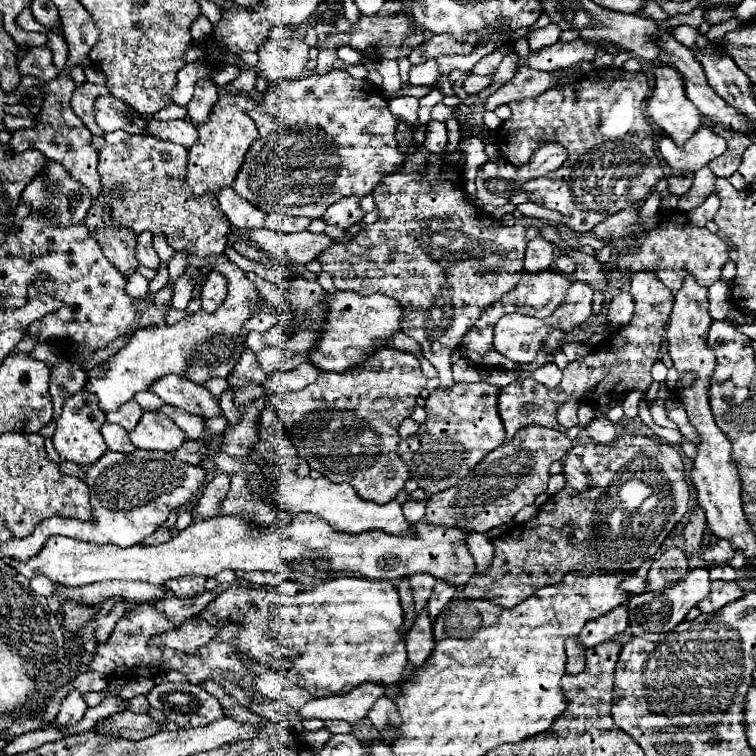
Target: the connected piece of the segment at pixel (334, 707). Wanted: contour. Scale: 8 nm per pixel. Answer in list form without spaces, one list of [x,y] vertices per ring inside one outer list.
[[[368,681],[356,689],[352,689],[348,695],[330,695],[308,701],[302,711],[298,713],[300,719],[344,719],[348,723],[356,723],[358,719],[364,719],[378,697],[384,695],[384,685],[378,681]]]

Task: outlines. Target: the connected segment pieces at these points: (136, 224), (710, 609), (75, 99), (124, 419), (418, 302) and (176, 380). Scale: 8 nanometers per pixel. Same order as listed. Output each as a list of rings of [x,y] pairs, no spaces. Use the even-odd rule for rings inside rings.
[[[126,131],[106,133],[106,147],[100,151],[98,173],[104,183],[104,199],[94,203],[84,223],[94,231],[100,225],[102,211],[110,209],[116,225],[128,225],[136,235],[150,231],[164,233],[176,251],[208,257],[220,255],[226,249],[230,223],[220,205],[210,195],[196,197],[186,183],[186,149],[174,143],[164,143],[154,137],[130,135]]]
[[[712,581],[710,585],[710,593],[706,599],[702,599],[696,607],[702,613],[714,613],[718,609],[722,609],[724,605],[728,605],[730,601],[736,601],[744,595],[744,591],[736,585],[736,583],[726,583],[726,581]]]
[[[84,83],[76,87],[72,95],[72,111],[82,119],[82,123],[90,129],[90,133],[100,133],[94,121],[94,101],[104,95],[110,95],[110,91],[104,85],[94,85],[94,83]]]
[[[128,401],[124,403],[118,411],[112,411],[106,415],[110,423],[118,423],[122,425],[126,431],[132,431],[136,427],[136,423],[140,421],[142,417],[142,407],[136,403],[136,401]]]
[[[418,147],[400,171],[388,175],[388,179],[384,179],[384,183],[376,187],[374,201],[378,209],[378,219],[372,225],[360,229],[350,243],[332,243],[316,257],[322,269],[334,279],[336,289],[358,291],[360,295],[384,293],[400,303],[402,331],[422,345],[424,357],[438,369],[438,389],[442,391],[454,385],[450,353],[458,347],[466,331],[476,323],[480,311],[484,311],[482,307],[488,307],[488,301],[500,299],[500,295],[516,287],[522,275],[526,251],[524,226],[520,223],[504,225],[498,219],[486,217],[484,213],[480,213],[478,207],[468,203],[462,189],[462,173],[454,167],[456,163],[464,163],[464,159],[454,161],[448,151],[430,153],[424,147]],[[392,247],[394,251],[400,251],[398,257],[392,253]]]
[[[168,375],[168,377],[158,379],[150,387],[150,391],[154,391],[168,405],[176,405],[176,407],[180,407],[188,413],[196,413],[204,419],[224,415],[218,399],[212,397],[212,393],[204,385],[196,385],[188,379],[176,377],[176,375]]]

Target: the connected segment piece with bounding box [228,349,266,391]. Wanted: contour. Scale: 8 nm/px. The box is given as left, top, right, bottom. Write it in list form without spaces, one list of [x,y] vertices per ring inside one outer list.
[[[246,349],[244,355],[240,357],[240,361],[236,363],[234,371],[230,373],[228,383],[232,385],[234,391],[238,391],[240,385],[244,385],[246,381],[254,381],[254,383],[262,385],[264,377],[266,377],[266,373],[260,369],[260,365],[256,361],[256,355],[252,353],[252,349]]]

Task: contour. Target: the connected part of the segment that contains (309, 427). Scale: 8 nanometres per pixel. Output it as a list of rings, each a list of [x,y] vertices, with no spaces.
[[[380,347],[354,369],[350,367],[344,373],[322,372],[318,381],[298,393],[292,391],[286,395],[268,397],[268,407],[278,411],[288,437],[298,451],[298,457],[304,459],[312,469],[320,471],[334,483],[352,483],[352,487],[356,487],[358,495],[364,499],[388,503],[388,499],[394,499],[410,477],[408,467],[398,455],[398,425],[404,417],[412,415],[416,399],[427,381],[414,354]]]

